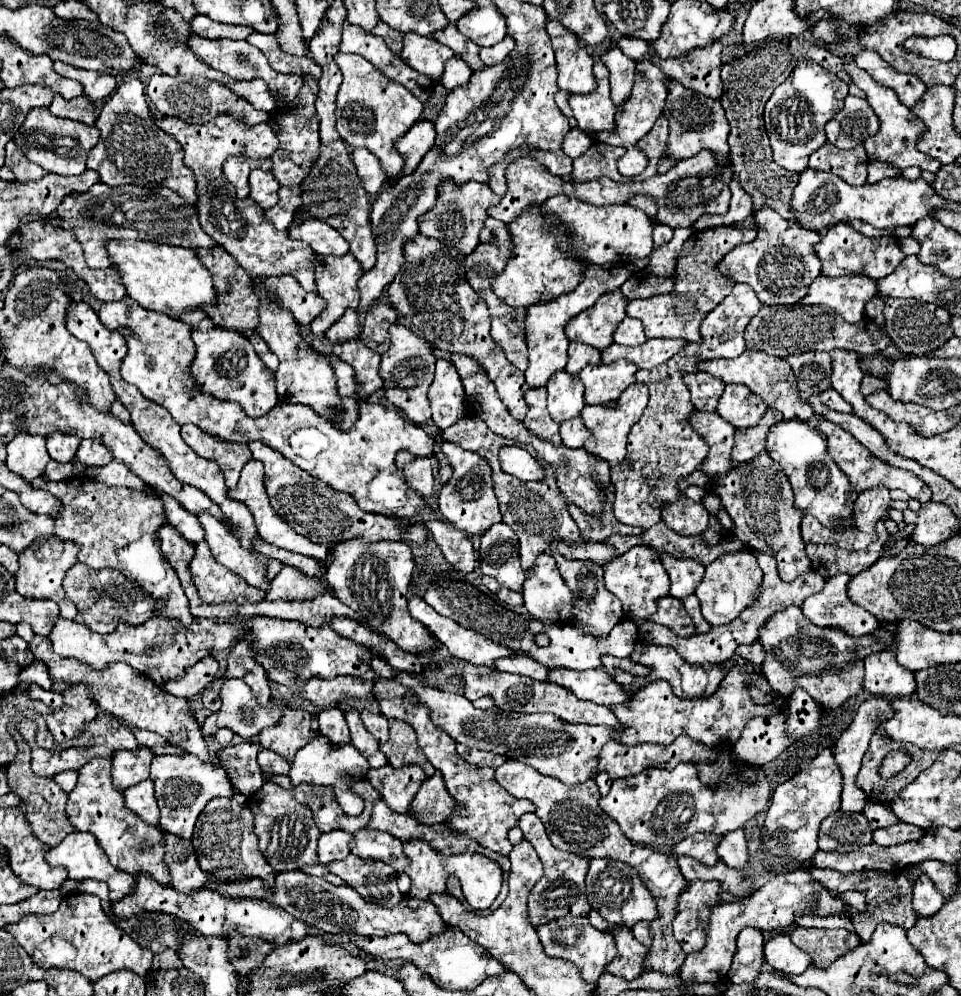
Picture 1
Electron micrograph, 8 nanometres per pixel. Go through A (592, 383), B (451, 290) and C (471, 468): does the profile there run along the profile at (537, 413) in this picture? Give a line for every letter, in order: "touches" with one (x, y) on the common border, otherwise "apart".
A: apart
B: touches (527, 403)
C: apart

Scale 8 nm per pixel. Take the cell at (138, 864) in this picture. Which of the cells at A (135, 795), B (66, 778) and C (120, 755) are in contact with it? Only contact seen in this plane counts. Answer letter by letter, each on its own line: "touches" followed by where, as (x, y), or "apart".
A: touches (135, 812)
B: touches (76, 783)
C: touches (112, 779)

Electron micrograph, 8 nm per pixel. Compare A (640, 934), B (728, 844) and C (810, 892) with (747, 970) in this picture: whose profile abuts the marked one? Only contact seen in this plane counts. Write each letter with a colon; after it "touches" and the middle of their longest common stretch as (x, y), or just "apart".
A: apart
B: apart
C: touches (735, 946)

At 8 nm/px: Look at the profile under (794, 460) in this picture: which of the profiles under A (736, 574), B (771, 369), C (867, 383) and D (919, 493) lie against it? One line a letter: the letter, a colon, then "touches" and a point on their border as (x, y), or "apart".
A: apart
B: touches (799, 420)
C: apart
D: touches (834, 460)

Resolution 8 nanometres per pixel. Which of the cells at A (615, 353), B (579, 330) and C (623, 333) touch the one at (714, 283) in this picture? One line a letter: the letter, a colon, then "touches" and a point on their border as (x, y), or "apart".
A: touches (669, 337)
B: touches (626, 307)
C: touches (642, 324)

